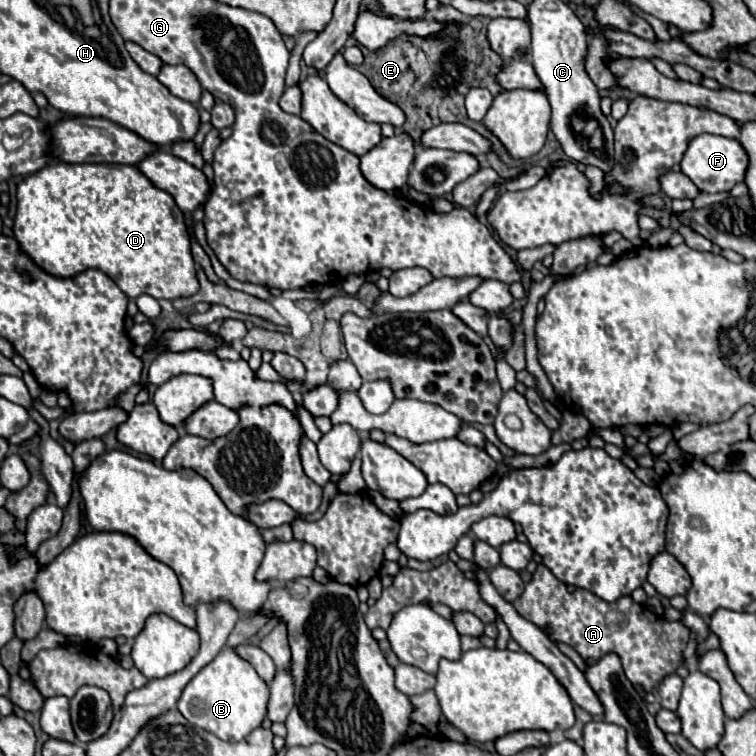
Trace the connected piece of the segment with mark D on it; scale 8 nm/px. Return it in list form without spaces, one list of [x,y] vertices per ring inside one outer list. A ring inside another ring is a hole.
[[[54,162],[22,180],[18,184],[16,198],[18,208],[14,218],[14,238],[18,240],[20,250],[46,274],[56,278],[74,278],[84,270],[98,268],[130,298],[148,294],[156,300],[176,300],[198,292],[184,214],[176,208],[172,196],[152,186],[136,166]]]

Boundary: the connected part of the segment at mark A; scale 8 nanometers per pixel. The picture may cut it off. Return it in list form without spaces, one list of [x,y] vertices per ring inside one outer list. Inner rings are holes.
[[[544,564],[536,568],[532,582],[526,584],[524,594],[512,604],[526,620],[542,630],[546,628],[552,642],[572,646],[586,664],[596,664],[596,660],[604,658],[608,652],[618,654],[628,680],[634,686],[642,686],[646,692],[682,666],[682,650],[690,638],[690,630],[682,622],[668,622],[646,606],[636,604],[630,596],[622,596],[616,602],[604,602],[582,588],[568,592],[568,586]]]

